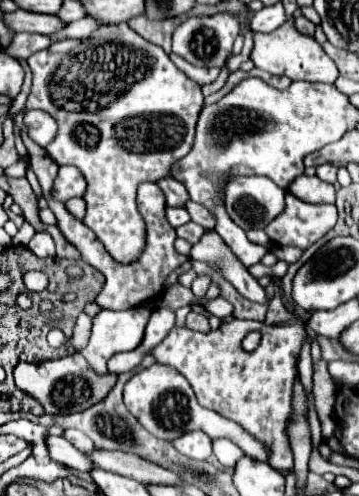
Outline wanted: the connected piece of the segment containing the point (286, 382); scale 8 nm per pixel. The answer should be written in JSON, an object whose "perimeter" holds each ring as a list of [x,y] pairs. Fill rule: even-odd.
{"perimeter":[[[234,319],[210,333],[172,329],[168,337],[152,349],[152,355],[158,363],[178,369],[190,381],[202,407],[236,421],[274,457],[282,457],[282,465],[272,465],[274,469],[290,471],[292,447],[288,439],[288,423],[292,417],[292,389],[298,377],[298,357],[306,337],[308,333],[302,321],[266,325],[262,321]],[[252,331],[260,331],[262,339],[260,345],[248,353],[242,349],[242,341]]]}

